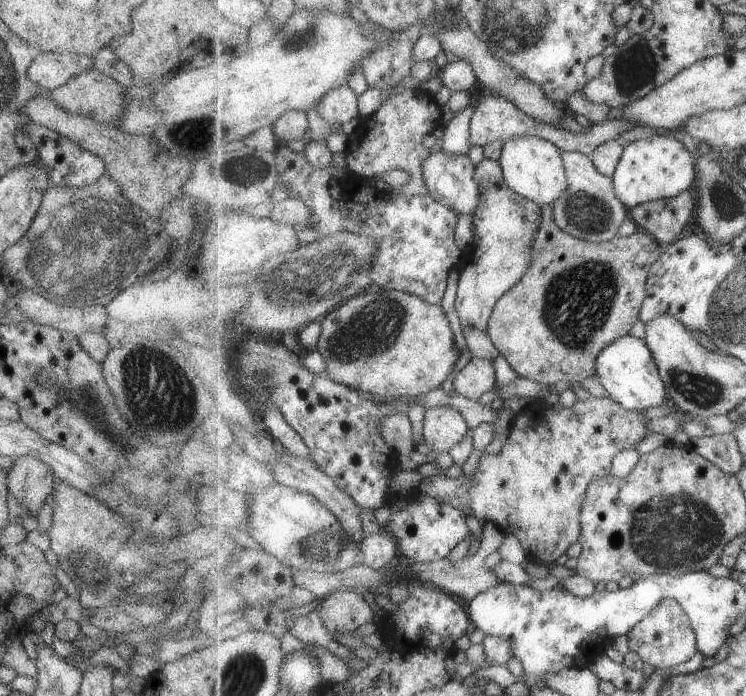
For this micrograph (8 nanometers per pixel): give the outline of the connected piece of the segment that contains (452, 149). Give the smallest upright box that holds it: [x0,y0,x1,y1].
[440,100,479,156]

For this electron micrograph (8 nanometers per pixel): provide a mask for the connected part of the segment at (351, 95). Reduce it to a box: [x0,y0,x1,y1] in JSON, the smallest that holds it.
[317,84,360,128]

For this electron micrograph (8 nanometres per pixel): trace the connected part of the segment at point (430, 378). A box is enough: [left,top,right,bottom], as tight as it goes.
[317,287,459,399]

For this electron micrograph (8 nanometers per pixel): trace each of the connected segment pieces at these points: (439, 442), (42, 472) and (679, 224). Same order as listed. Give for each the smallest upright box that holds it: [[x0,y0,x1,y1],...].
[[423,406,469,452],[6,456,55,515],[631,191,696,244]]

